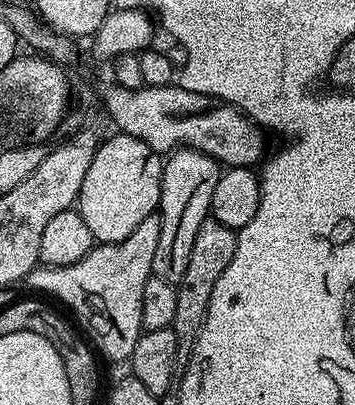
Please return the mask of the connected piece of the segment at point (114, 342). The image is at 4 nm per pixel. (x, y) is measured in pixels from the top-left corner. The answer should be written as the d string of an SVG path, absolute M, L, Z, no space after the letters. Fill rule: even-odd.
M157 214L144 218L128 238L115 244L99 243L88 255L72 266L51 268L39 266L30 273L28 284L38 292L55 296L78 315L86 327L89 343L110 360L129 361L138 337L142 335L142 303L144 282L154 271L156 245L160 242L160 218Z

